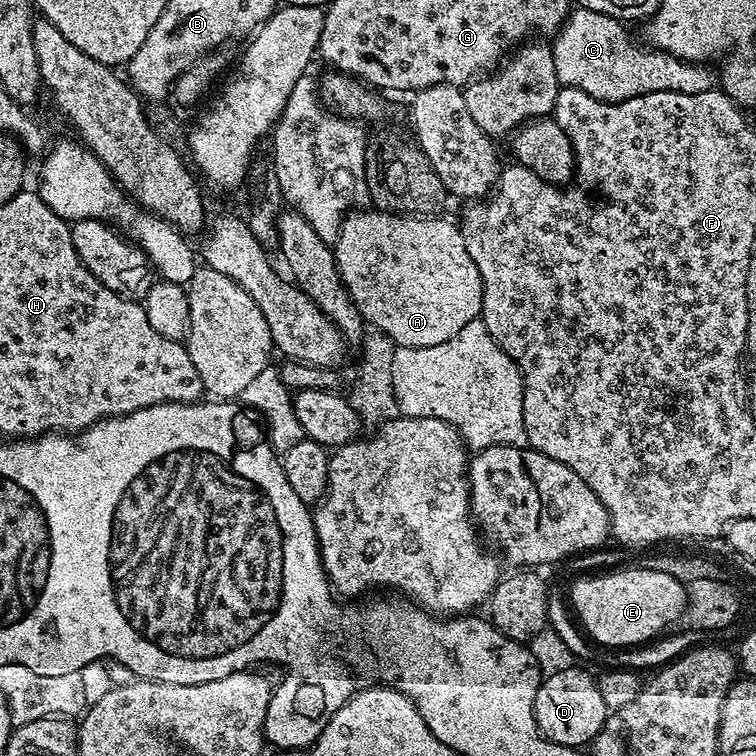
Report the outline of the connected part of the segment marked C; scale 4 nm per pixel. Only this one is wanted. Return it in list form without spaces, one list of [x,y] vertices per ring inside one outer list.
[[[577,7],[569,13],[568,21],[557,32],[552,42],[554,68],[557,71],[561,87],[582,90],[600,101],[625,101],[626,98],[638,97],[646,93],[680,92],[704,93],[713,87],[714,80],[707,65],[692,64],[687,60],[662,52],[659,49],[638,48],[631,40],[625,23],[598,11]]]

